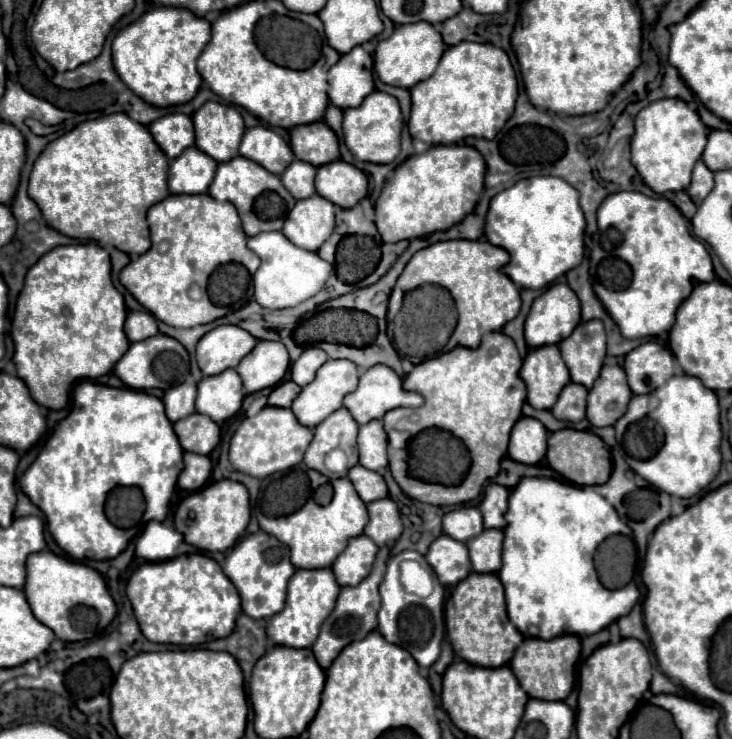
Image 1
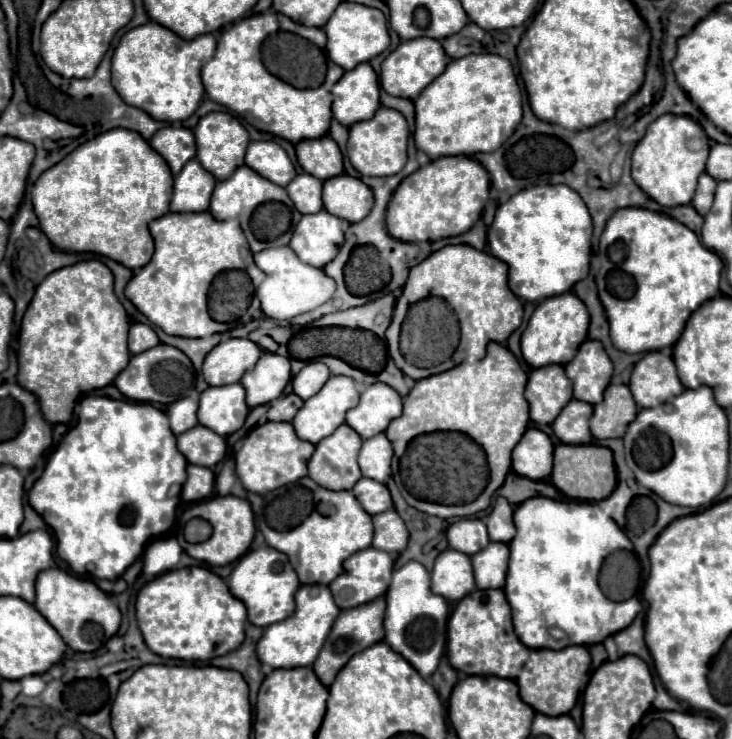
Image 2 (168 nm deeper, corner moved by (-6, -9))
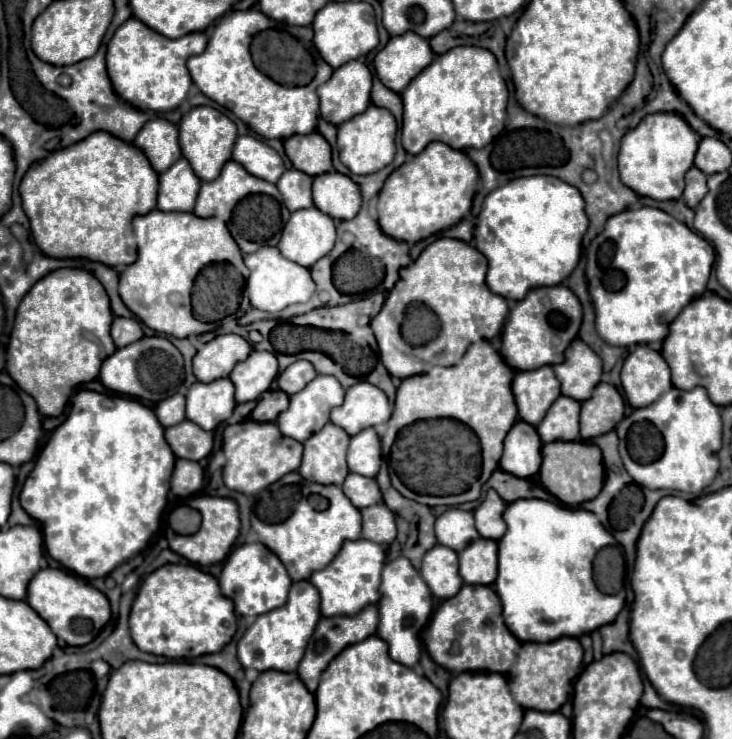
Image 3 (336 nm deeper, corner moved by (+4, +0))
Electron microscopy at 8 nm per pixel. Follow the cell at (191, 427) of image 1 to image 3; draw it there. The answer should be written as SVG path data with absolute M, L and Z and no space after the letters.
M183 421L179 425L165 429L165 439L173 453L181 459L201 461L213 449L213 435L203 431L193 421Z

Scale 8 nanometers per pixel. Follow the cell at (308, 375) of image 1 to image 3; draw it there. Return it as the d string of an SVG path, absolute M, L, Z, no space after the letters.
M297 361L293 365L289 365L277 379L279 383L279 389L289 393L289 395L295 395L299 393L309 381L313 381L317 377L313 365L309 361Z

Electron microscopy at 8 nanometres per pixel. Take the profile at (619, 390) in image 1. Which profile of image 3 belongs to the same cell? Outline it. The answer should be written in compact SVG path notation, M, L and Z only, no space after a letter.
M599 383L593 397L581 403L581 439L589 441L609 433L623 419L625 403L609 383Z

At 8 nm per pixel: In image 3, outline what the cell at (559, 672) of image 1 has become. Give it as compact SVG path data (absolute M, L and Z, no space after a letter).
M561 637L549 643L523 643L513 669L507 673L513 699L523 709L537 709L547 713L559 711L567 697L573 693L573 685L581 673L581 663L583 647L573 637Z

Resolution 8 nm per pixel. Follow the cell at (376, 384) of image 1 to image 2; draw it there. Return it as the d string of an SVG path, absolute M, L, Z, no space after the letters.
M375 382L363 394L355 408L347 412L347 424L361 436L371 438L379 432L385 432L391 420L399 418L403 412L401 396L395 388Z

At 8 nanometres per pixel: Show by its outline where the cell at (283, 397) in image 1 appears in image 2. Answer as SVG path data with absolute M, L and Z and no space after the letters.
M297 394L279 396L279 398L275 398L275 402L271 402L271 406L267 410L267 420L291 422L301 406L303 406L303 400Z

